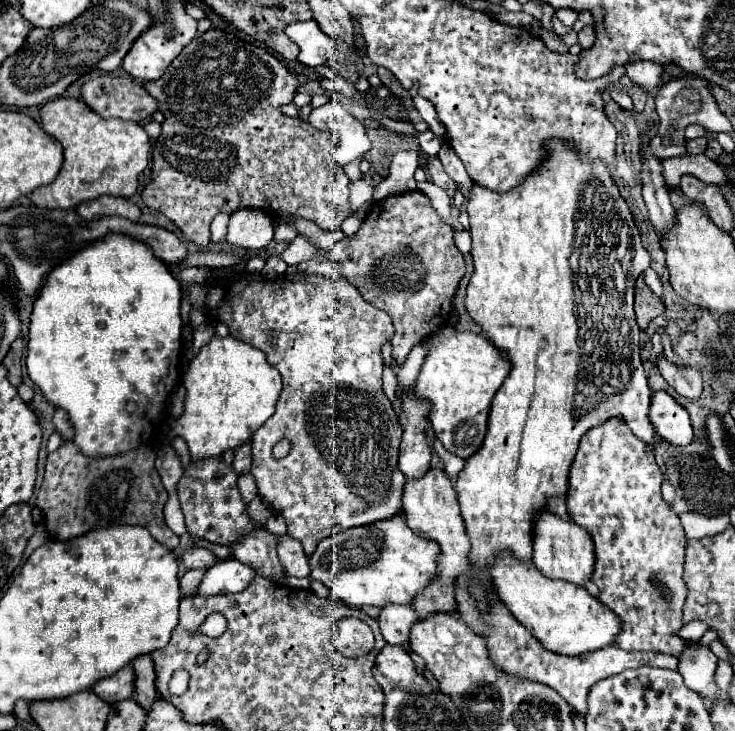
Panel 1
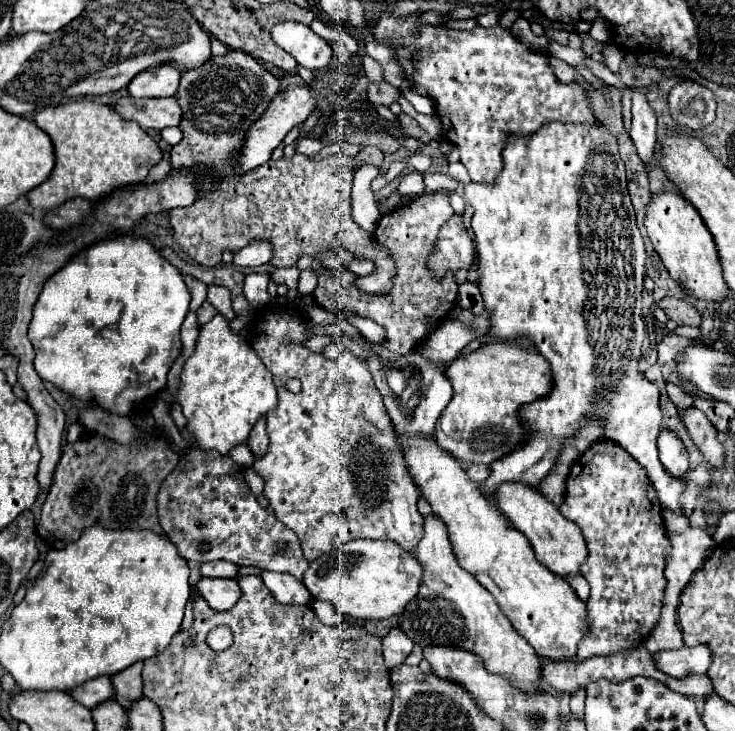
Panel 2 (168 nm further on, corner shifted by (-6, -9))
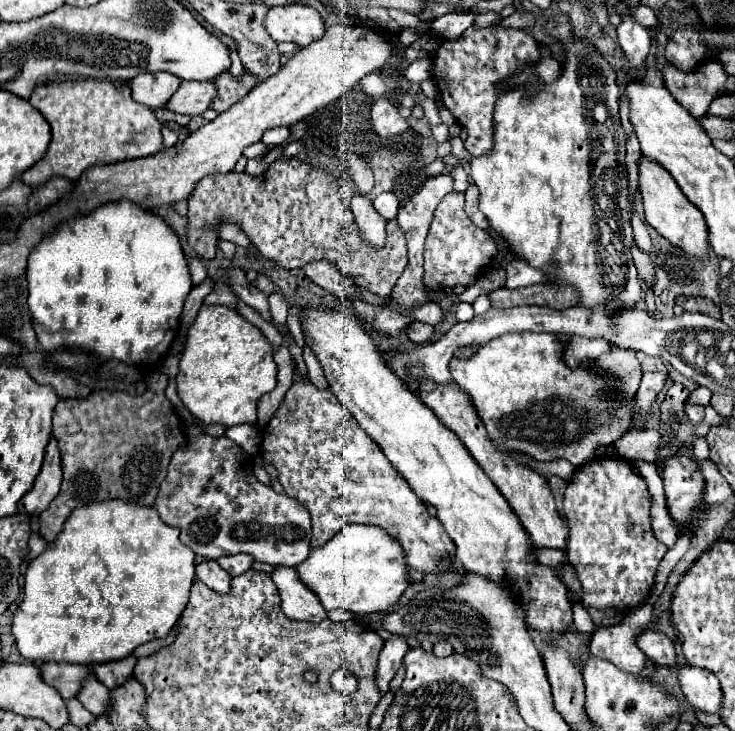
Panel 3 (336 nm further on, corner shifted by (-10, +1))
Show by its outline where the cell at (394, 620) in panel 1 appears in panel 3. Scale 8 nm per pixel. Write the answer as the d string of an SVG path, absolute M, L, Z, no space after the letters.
M392 637L390 641L384 643L384 649L378 657L378 669L376 669L376 685L380 685L382 695L390 689L390 681L400 667L404 653L408 651L408 643L404 637Z

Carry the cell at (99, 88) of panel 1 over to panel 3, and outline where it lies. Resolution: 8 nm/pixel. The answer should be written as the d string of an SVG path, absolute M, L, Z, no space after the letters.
M182 81L180 89L172 95L166 109L194 117L208 111L214 99L216 99L214 81Z

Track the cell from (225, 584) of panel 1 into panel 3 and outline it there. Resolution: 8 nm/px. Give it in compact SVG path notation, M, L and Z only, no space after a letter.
M202 561L196 565L196 579L208 585L216 593L228 593L230 591L230 575L216 563L216 561Z

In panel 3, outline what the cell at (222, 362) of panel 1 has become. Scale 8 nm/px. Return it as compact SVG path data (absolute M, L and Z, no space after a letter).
M202 305L188 331L184 359L176 375L176 391L200 423L256 425L258 399L276 387L276 363L264 333L226 305Z

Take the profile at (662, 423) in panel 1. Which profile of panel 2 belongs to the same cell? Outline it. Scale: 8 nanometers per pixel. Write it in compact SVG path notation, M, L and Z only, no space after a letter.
M670 429L660 431L658 451L660 451L660 461L666 467L666 471L674 477L684 477L684 473L690 467L690 455L676 431L670 431Z

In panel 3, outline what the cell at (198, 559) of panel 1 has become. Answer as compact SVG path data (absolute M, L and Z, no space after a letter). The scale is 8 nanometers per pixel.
M242 553L242 555L234 555L234 557L222 557L222 559L218 559L218 563L220 563L220 567L226 569L232 577L236 577L236 575L246 573L246 571L252 567L254 559L248 557L246 553Z

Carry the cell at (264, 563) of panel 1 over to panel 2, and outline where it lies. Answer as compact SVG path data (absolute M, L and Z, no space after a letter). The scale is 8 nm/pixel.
M262 571L260 573L264 585L272 591L276 601L280 603L298 603L308 605L312 601L312 595L308 595L302 581L296 581L292 575L274 573L274 571Z

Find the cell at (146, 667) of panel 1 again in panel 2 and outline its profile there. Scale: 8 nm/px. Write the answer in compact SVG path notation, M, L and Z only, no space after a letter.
M134 663L132 667L112 675L112 683L116 689L116 701L122 707L132 707L132 703L138 703L144 693L144 681L142 681L142 663Z

